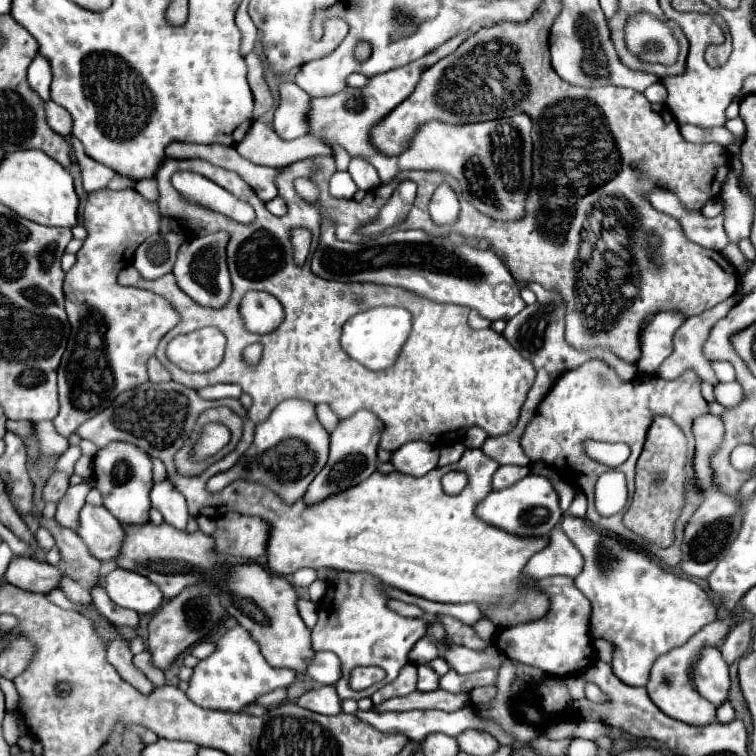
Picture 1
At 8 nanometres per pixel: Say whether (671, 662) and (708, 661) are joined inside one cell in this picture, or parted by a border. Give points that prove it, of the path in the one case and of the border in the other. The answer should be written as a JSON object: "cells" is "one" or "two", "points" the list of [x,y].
{"cells":"two","points":[[711,701],[702,697],[696,689],[696,684],[693,682],[693,664],[696,664],[701,648],[704,648],[707,644],[720,645]]}

